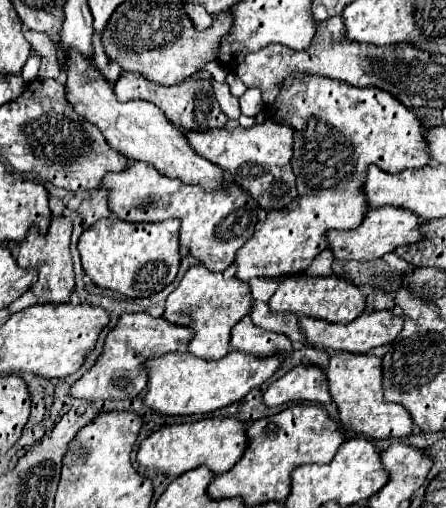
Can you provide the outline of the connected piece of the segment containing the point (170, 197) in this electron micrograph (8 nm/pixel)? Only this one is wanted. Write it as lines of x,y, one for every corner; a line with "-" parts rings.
133,163
121,173
105,175
103,187
109,187
109,209
125,221
165,221
171,217
181,219
181,245
199,259
209,271
225,271
237,251
255,233
259,203
237,183
227,183
221,189
205,191
201,185
187,185
181,179
161,175
153,165

